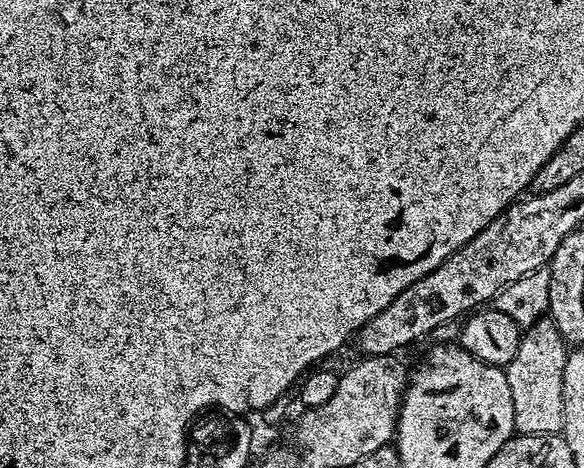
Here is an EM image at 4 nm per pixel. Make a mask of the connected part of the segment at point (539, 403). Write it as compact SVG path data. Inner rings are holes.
M548 319L534 322L522 332L515 359L504 366L511 386L511 403L515 407L513 428L521 435L560 434L563 427L563 367L567 343L559 335L555 323Z

